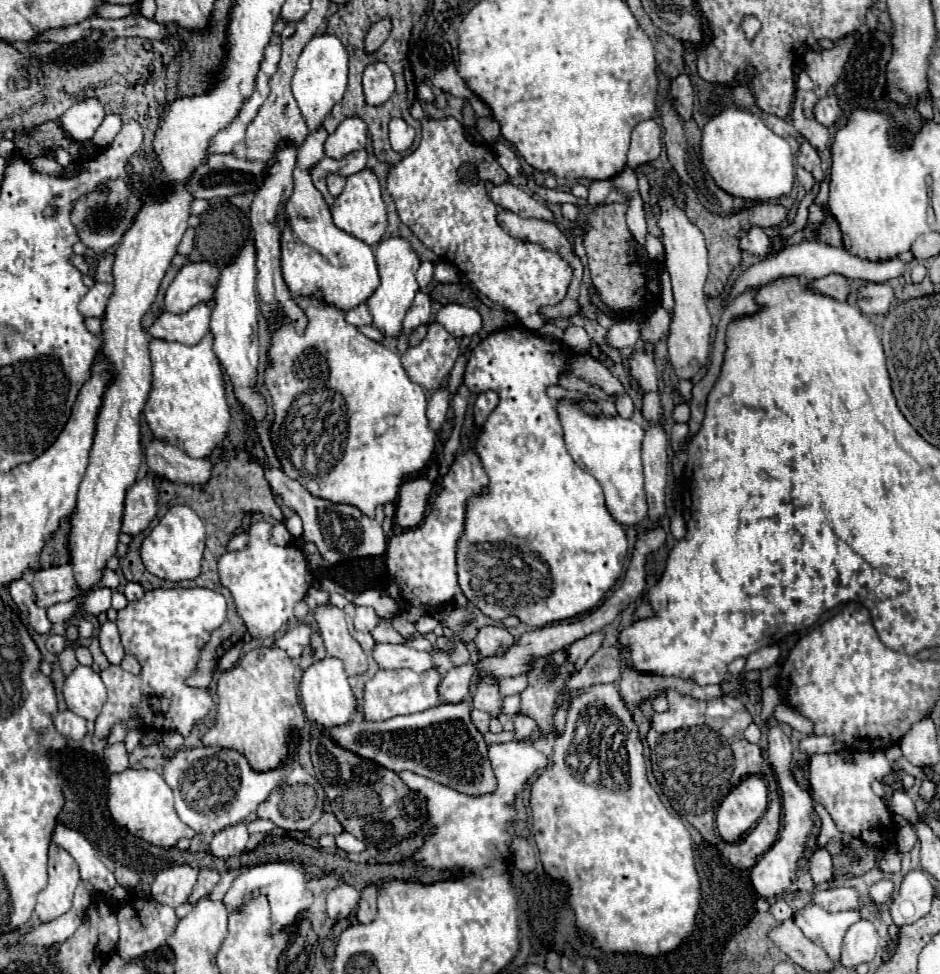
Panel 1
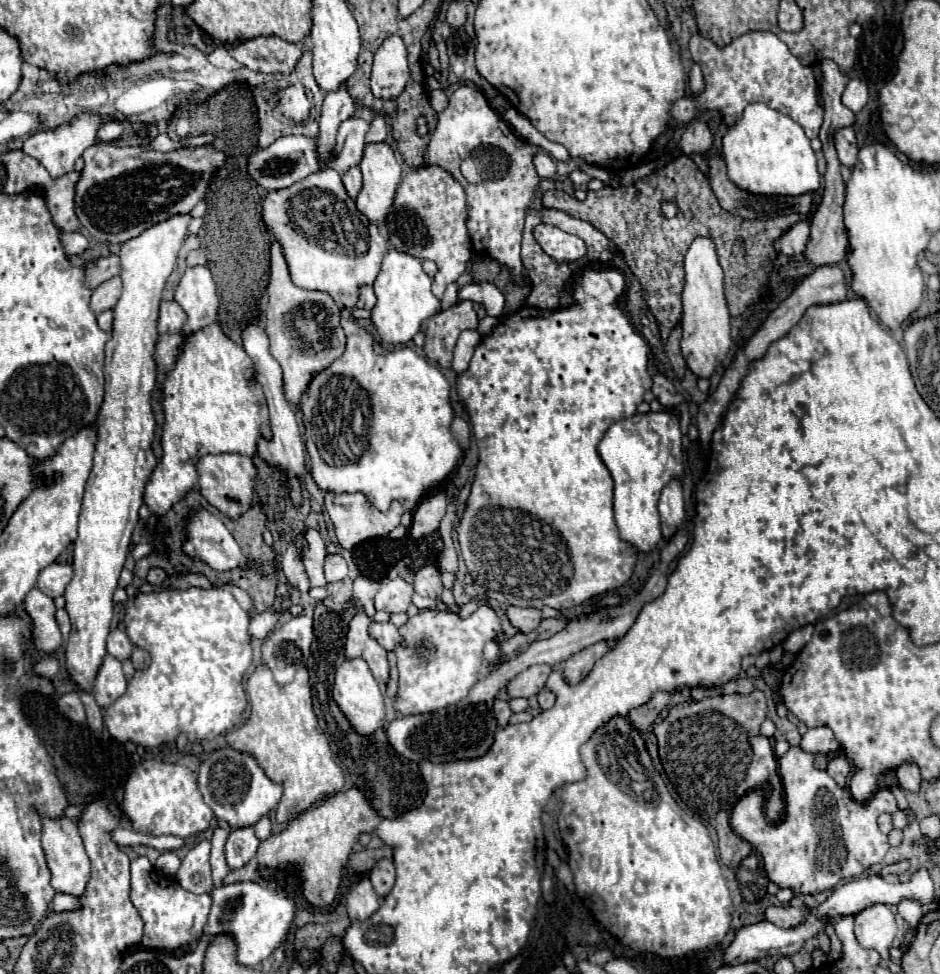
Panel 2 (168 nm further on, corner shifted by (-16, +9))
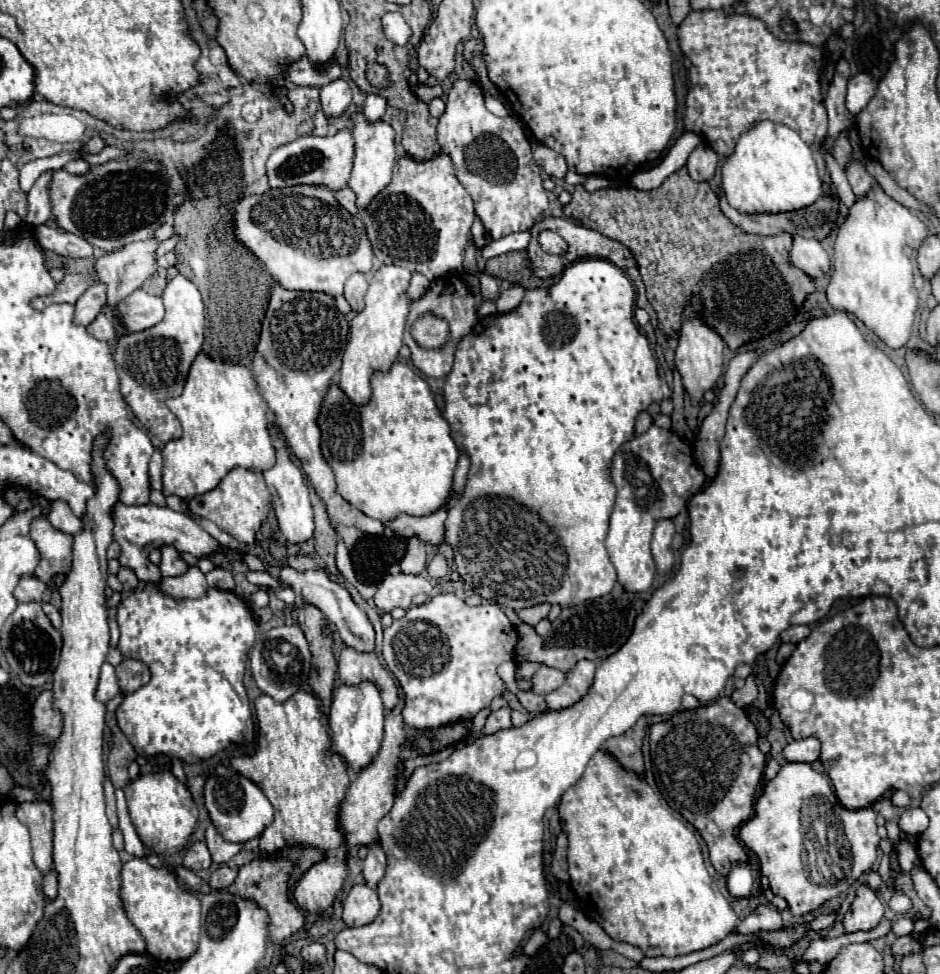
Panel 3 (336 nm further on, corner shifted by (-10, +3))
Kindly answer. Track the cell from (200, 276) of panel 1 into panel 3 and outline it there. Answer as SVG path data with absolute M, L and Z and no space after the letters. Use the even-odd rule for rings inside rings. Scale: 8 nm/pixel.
M180 273L168 281L162 299L166 307L166 317L162 323L142 333L122 335L116 339L112 347L114 347L116 371L120 377L120 387L126 403L140 419L140 423L146 427L146 431L158 437L162 443L166 443L170 439L178 439L182 435L182 429L176 415L166 407L164 399L182 393L182 385L186 381L188 369L194 357L198 355L198 351L202 349L206 317L204 317L204 303L198 287Z

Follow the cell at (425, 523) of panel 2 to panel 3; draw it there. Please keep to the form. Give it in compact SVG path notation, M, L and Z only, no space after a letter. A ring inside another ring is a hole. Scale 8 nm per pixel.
M410 537L408 547L406 547L406 555L400 563L402 573L410 573L410 575L422 573L426 569L426 561L428 561L428 557L426 557L424 541L420 541L418 537Z

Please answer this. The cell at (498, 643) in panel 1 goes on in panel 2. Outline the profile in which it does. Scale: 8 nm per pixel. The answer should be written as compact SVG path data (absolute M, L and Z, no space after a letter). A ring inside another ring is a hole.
M508 607L508 619L514 627L518 627L522 633L534 631L542 621L542 611L534 607Z

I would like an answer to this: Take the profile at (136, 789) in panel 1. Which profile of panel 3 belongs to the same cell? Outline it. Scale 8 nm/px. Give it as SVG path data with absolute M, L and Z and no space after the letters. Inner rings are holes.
M170 771L146 773L130 781L124 787L124 793L132 825L136 827L136 833L146 849L156 855L170 855L186 845L198 821L198 809L186 783L176 779Z

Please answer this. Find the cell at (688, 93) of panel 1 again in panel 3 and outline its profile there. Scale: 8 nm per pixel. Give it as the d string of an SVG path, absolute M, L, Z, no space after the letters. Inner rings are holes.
M698 145L690 157L688 157L688 173L690 177L694 177L694 181L708 181L718 165L718 155L714 153L714 149L710 149L708 145Z

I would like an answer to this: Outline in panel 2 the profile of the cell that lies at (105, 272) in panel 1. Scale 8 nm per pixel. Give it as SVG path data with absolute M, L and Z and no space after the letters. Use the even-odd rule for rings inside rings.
M108 255L102 259L96 259L94 263L88 263L84 267L84 285L88 289L96 289L100 283L112 279L120 271L118 255Z

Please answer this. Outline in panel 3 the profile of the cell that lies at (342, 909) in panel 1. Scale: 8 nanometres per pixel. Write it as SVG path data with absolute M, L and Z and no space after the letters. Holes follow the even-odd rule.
M354 885L344 899L342 919L348 927L368 925L380 911L380 901L374 889L368 885Z

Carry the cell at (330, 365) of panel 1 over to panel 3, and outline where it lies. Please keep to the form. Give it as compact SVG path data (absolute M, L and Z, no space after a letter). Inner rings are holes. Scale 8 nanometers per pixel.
M396 361L388 371L374 371L372 397L360 407L348 399L338 383L330 383L320 407L318 427L322 433L322 457L332 467L336 477L336 493L364 515L388 521L398 513L416 517L430 515L446 505L458 461L458 447L450 437L450 427L438 411L428 383L416 375L412 367Z

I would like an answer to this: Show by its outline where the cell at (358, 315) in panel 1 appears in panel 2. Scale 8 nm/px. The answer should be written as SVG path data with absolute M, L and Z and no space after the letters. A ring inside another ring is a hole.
M368 285L360 287L360 299L358 299L356 307L364 307L364 309L372 309L372 307L374 307L374 303L376 303L376 295L374 295L372 287L368 287Z

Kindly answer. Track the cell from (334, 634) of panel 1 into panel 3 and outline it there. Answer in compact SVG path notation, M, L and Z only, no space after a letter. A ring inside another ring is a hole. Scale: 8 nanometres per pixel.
M344 647L338 659L338 675L344 683L354 685L358 681L372 681L382 695L384 707L390 711L398 701L398 689L392 677L380 665L376 653L360 653L352 647Z

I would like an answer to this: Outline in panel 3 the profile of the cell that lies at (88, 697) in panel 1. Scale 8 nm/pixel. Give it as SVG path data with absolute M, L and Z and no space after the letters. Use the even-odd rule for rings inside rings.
M104 663L102 671L100 671L98 689L96 689L96 699L100 703L108 703L118 691L120 691L120 685L118 685L118 677L114 673L114 667L110 663Z

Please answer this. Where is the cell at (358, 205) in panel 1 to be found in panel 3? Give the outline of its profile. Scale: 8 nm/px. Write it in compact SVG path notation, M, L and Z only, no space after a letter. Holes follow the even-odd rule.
M362 113L352 115L354 121L354 141L356 141L356 153L354 153L354 167L352 167L352 177L348 181L348 187L354 189L356 193L356 205L358 209L366 209L370 201L390 183L392 179L392 167L396 163L396 153L394 153L394 129L384 123L368 123Z

